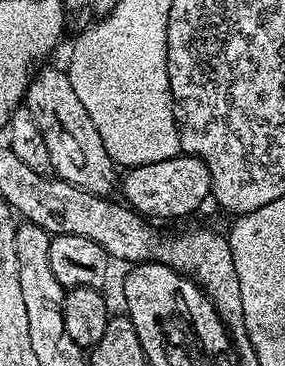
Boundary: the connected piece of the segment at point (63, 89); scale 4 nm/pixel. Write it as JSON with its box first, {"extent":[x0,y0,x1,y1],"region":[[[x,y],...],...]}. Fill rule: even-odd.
{"extent":[24,68,116,197],"region":[[[65,68],[41,69],[31,76],[24,108],[32,115],[36,127],[40,127],[40,135],[44,135],[51,170],[62,180],[97,197],[110,197],[116,189],[116,166],[104,147],[104,139],[100,139],[100,131],[96,131],[96,123],[92,123],[92,115],[80,103],[69,72]]]}

